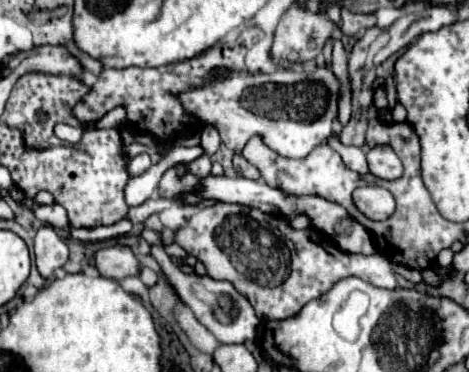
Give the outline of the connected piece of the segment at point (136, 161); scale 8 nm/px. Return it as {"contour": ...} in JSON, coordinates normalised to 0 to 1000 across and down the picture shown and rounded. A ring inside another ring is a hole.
{"contour":[[[301,411],[301,417],[292,417],[292,422],[284,422],[279,427],[279,438],[275,438],[275,470],[284,476],[284,470],[301,470],[305,460],[313,460],[318,454],[318,444],[322,444],[322,427],[318,427],[318,417],[313,411]]]}

